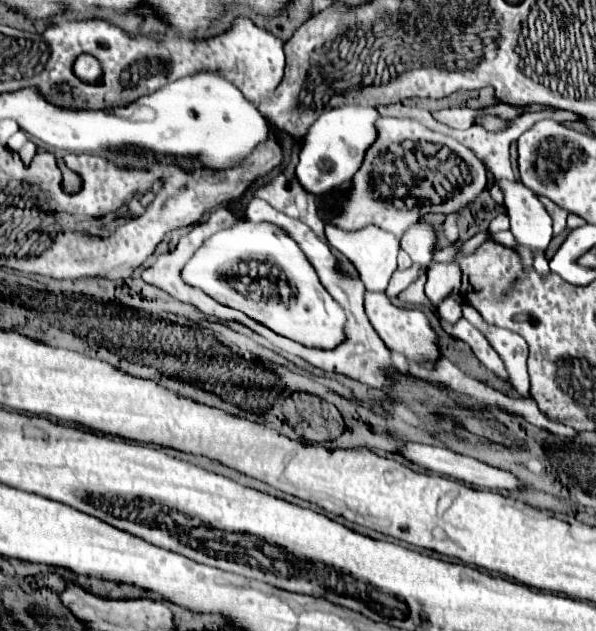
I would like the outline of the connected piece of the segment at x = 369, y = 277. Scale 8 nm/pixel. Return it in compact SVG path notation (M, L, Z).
M325 225L325 239L333 249L343 253L355 265L367 291L385 291L387 289L387 283L389 283L393 271L397 269L397 251L399 251L399 241L393 233L389 233L381 227L375 227L375 225L367 225L359 231L343 231L333 225Z

